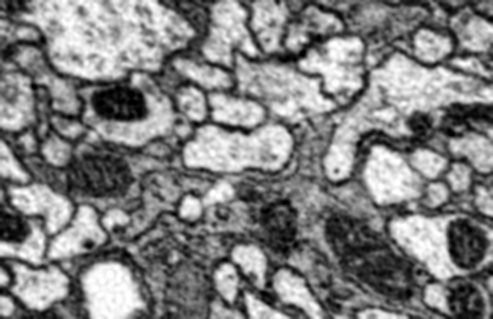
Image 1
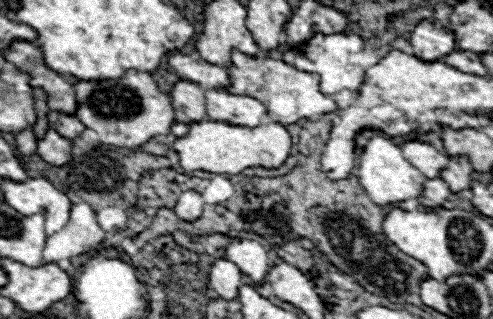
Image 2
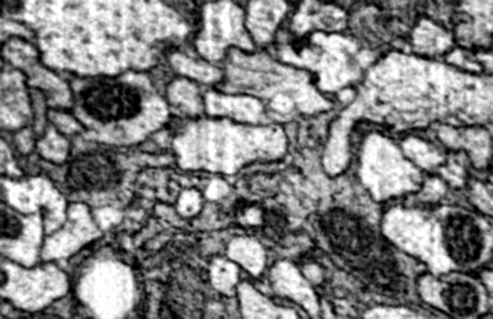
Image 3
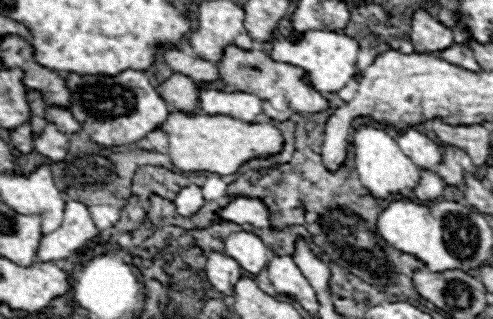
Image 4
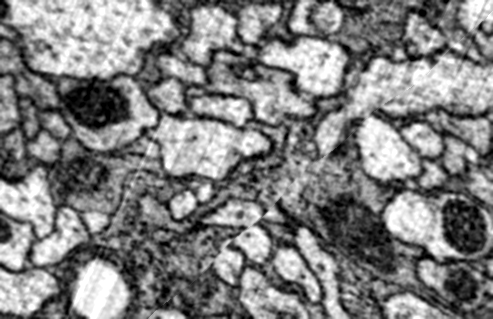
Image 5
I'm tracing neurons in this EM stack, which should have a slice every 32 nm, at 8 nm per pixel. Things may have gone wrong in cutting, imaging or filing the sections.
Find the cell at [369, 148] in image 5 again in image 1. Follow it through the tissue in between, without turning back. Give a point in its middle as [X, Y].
[386, 175]

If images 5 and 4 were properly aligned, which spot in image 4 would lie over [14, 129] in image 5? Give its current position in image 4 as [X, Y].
[20, 122]

